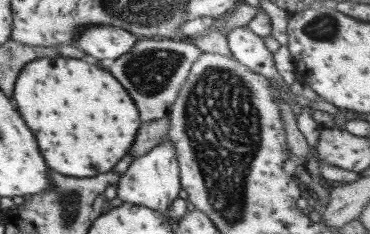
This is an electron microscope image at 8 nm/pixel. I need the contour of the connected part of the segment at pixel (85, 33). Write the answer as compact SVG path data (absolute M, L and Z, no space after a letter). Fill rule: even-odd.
M113 25L83 27L76 38L75 44L97 60L115 60L127 54L140 40L137 35Z

